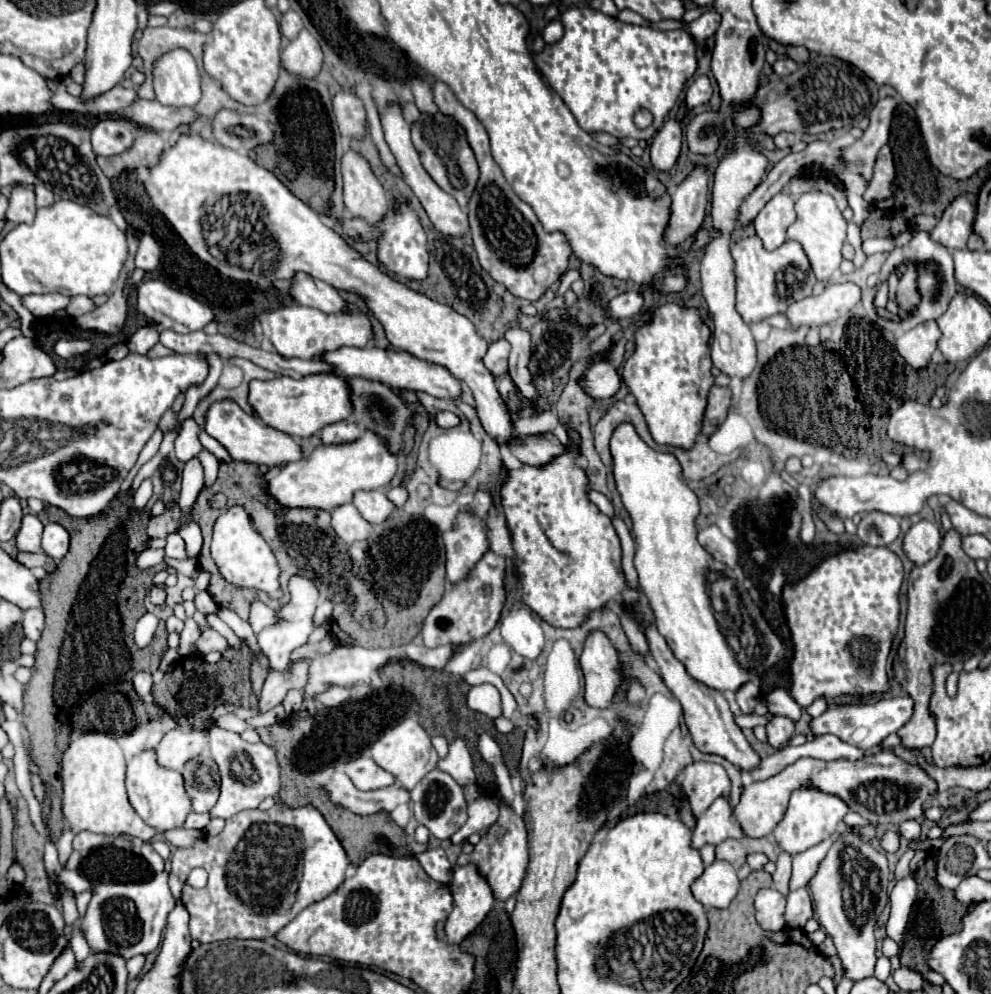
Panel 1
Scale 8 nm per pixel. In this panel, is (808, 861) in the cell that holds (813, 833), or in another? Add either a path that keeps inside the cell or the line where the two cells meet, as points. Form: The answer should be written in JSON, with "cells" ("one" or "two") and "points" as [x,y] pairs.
{"cells":"two","points":[[793,856],[807,851],[810,847],[819,845],[828,837],[839,832]]}

